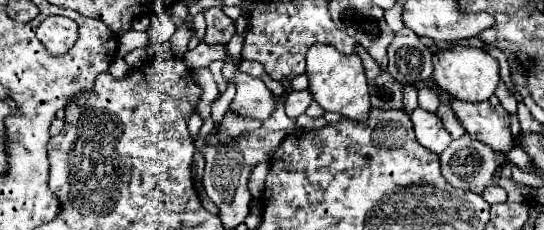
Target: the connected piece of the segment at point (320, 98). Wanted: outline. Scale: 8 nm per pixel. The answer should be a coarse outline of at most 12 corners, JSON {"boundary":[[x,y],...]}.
{"boundary":[[316,43],[308,91],[324,111],[366,121],[372,105],[358,55]]}

